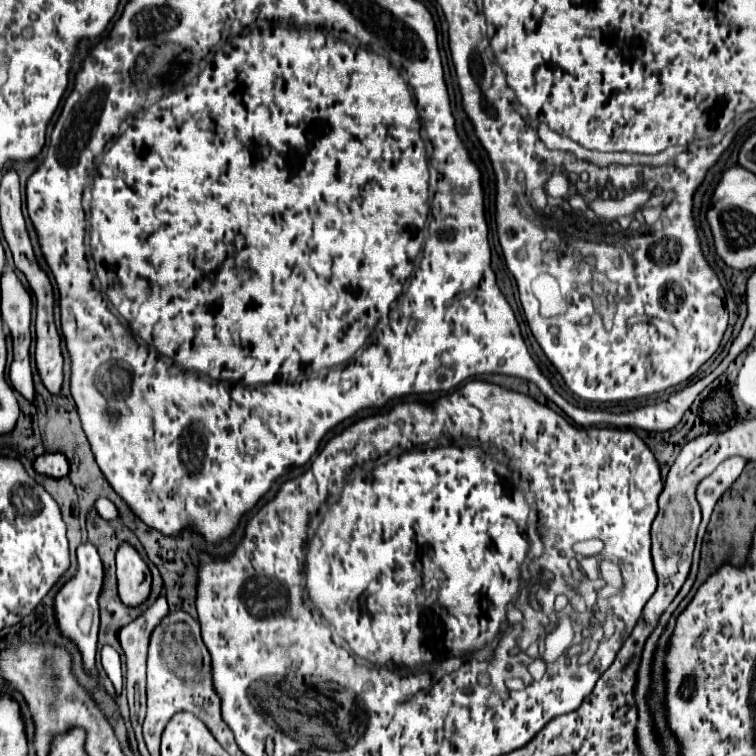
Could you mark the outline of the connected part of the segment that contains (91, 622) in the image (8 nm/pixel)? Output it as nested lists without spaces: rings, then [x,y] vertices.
[[[90,542],[80,544],[76,554],[78,554],[78,574],[74,574],[72,580],[62,586],[62,590],[58,592],[58,596],[54,600],[54,610],[56,610],[56,620],[58,620],[60,632],[76,642],[76,646],[82,652],[86,670],[96,674],[94,656],[96,656],[96,636],[98,636],[98,624],[100,624],[98,596],[102,592],[104,566],[102,566],[102,560],[100,560],[100,554],[98,554],[96,546],[90,544]]]

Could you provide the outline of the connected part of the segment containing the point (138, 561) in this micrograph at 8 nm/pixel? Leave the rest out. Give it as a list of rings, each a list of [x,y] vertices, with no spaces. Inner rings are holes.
[[[122,542],[116,552],[116,574],[118,574],[118,592],[126,606],[138,606],[150,594],[150,568],[138,550]]]

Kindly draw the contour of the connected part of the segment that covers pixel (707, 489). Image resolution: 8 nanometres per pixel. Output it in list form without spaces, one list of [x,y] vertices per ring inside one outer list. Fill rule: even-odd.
[[[730,456],[724,460],[710,476],[698,484],[698,502],[700,506],[714,506],[718,498],[732,486],[732,482],[742,474],[746,460],[742,456]]]

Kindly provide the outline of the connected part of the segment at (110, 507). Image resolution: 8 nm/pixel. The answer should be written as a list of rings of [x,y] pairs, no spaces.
[[[100,498],[100,500],[96,502],[96,510],[98,510],[98,514],[100,514],[102,518],[106,518],[106,520],[116,520],[116,518],[120,518],[120,512],[118,512],[116,504],[110,502],[108,498]]]

